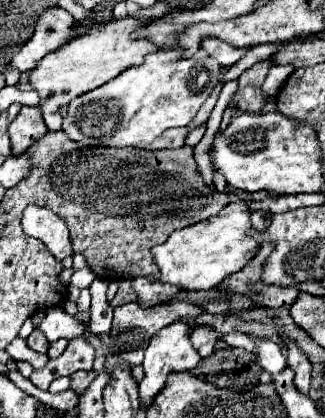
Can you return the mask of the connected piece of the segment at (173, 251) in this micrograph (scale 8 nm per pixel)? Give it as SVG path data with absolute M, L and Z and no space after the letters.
M242 199L226 205L218 215L174 231L166 243L152 249L154 263L160 269L160 283L170 283L182 291L200 291L218 287L226 275L240 271L256 253L256 241L246 235L250 213Z

